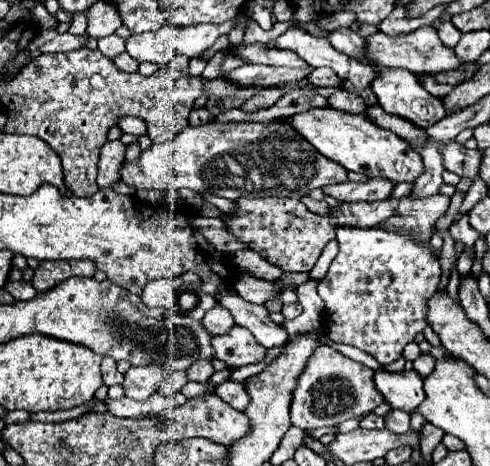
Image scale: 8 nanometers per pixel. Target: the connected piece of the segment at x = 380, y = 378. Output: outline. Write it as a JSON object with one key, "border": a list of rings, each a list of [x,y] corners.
{"border":[[[382,369],[382,371],[376,371],[374,383],[376,383],[376,389],[382,393],[384,401],[392,409],[410,413],[424,401],[422,377],[416,371],[390,373]]]}

